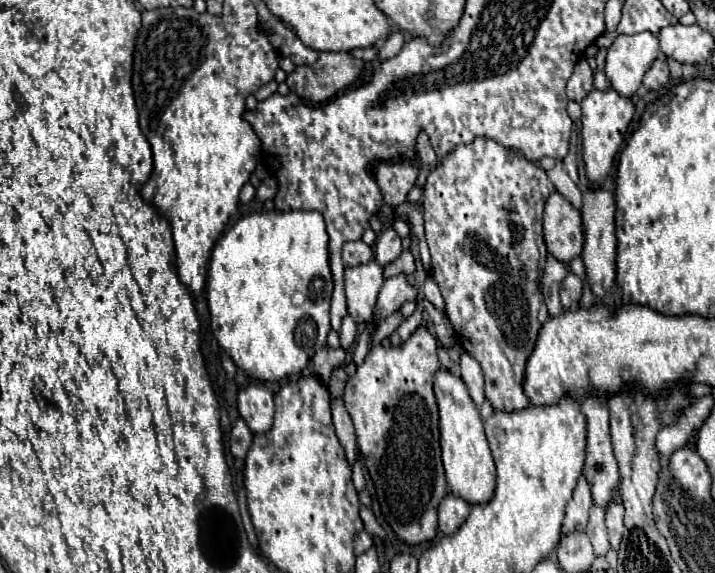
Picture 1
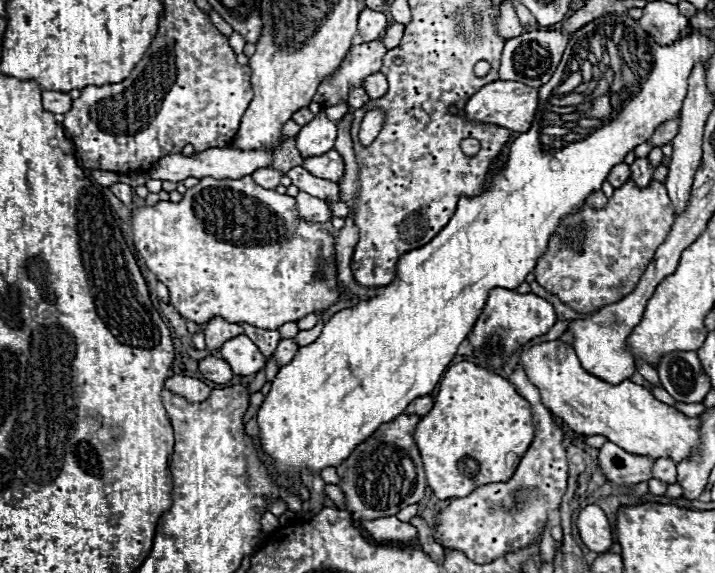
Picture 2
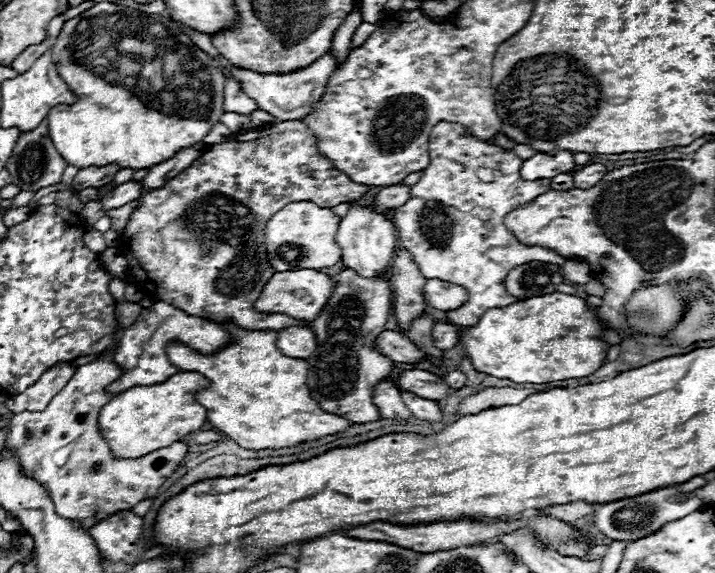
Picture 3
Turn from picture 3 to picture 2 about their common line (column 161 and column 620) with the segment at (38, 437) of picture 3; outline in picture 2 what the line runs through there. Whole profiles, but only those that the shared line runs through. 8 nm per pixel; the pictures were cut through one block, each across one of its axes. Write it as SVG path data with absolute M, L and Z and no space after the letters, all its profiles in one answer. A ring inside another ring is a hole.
M606 442L598 450L598 468L610 484L630 486L652 478L654 460L648 456L630 454L612 442Z

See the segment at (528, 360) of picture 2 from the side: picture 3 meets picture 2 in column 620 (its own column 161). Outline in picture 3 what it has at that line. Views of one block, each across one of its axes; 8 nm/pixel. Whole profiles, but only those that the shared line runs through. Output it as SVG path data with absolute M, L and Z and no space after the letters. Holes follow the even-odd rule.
M178 372L166 382L152 386L134 386L116 396L100 412L100 432L116 458L142 458L152 450L182 440L206 422L206 408L196 404L194 394L204 388L204 380L196 372Z

